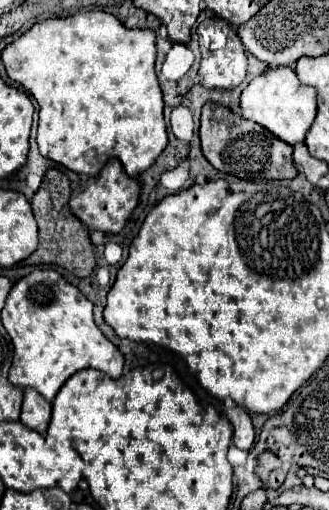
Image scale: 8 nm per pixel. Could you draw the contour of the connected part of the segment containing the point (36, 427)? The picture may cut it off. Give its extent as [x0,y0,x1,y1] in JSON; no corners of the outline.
[21,389,51,435]

